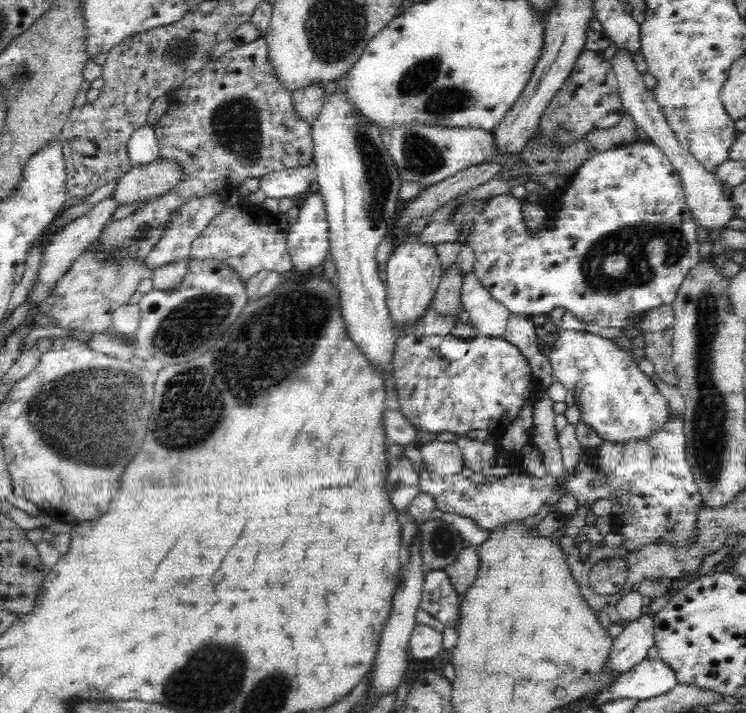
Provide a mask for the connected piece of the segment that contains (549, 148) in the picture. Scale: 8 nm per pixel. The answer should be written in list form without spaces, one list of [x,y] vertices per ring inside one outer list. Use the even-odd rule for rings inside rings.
[[[582,50],[578,54],[578,58],[574,60],[572,72],[570,76],[562,82],[562,86],[558,92],[554,94],[554,98],[548,102],[546,110],[540,116],[540,122],[536,126],[536,132],[530,136],[528,142],[522,148],[521,162],[508,172],[503,172],[508,176],[540,176],[540,174],[548,174],[554,172],[557,167],[557,160],[560,153],[571,144],[582,140],[592,131],[609,129],[616,126],[626,115],[626,110],[619,95],[619,83],[611,63],[611,59],[605,59],[602,51]]]

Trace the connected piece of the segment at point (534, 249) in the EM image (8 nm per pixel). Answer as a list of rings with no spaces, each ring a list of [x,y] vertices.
[[[638,140],[629,145],[614,147],[612,150],[605,150],[594,154],[592,158],[585,160],[570,176],[568,188],[560,193],[562,196],[562,207],[560,210],[548,213],[547,221],[538,234],[529,234],[526,224],[524,224],[521,212],[522,200],[511,196],[510,194],[500,194],[490,200],[490,204],[484,208],[482,214],[476,216],[476,222],[470,231],[467,245],[470,246],[476,262],[473,273],[476,278],[488,289],[491,297],[501,302],[511,314],[525,315],[530,314],[549,314],[549,312],[560,306],[570,310],[580,323],[599,326],[602,328],[620,328],[622,330],[636,327],[636,322],[640,320],[649,310],[658,308],[662,305],[671,305],[680,290],[688,272],[699,262],[699,246],[697,238],[697,225],[692,219],[692,214],[687,206],[685,199],[683,183],[680,182],[679,174],[673,169],[672,163],[666,158],[663,150],[659,146],[647,140]]]

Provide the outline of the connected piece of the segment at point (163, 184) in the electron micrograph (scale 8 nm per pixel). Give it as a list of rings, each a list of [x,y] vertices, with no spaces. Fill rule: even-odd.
[[[158,158],[147,165],[137,165],[116,180],[114,198],[117,208],[148,202],[179,185],[183,178],[179,163]]]

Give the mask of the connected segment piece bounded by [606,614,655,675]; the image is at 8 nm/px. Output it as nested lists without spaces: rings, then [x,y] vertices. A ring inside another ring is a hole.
[[[648,614],[636,621],[630,621],[623,632],[613,640],[607,667],[622,675],[632,670],[636,663],[642,662],[648,650],[654,646],[654,625],[655,621]]]

